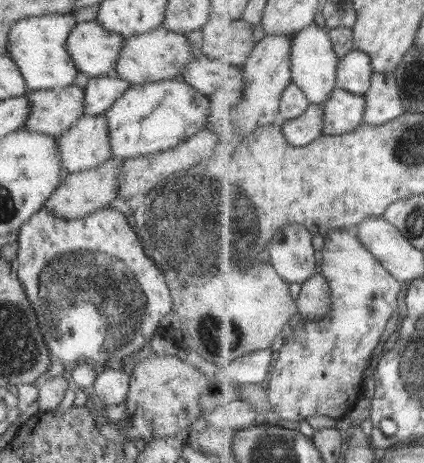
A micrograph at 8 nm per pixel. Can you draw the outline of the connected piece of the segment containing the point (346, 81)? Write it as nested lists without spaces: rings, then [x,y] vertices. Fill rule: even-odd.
[[[356,50],[346,58],[342,58],[339,69],[340,86],[361,95],[367,94],[373,88],[375,66],[367,52]]]

